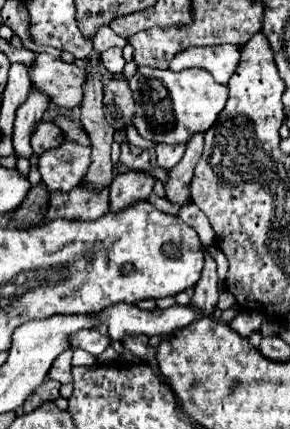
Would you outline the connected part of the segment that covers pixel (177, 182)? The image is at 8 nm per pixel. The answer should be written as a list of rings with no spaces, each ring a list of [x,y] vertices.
[[[191,135],[191,143],[187,143],[183,159],[169,171],[169,183],[165,185],[169,201],[179,205],[185,205],[189,201],[189,185],[201,153],[203,153],[203,135]]]

